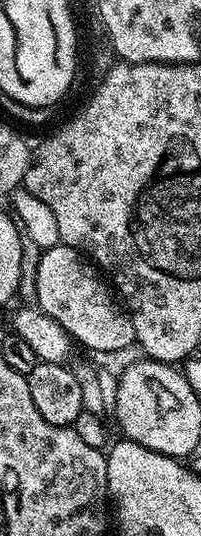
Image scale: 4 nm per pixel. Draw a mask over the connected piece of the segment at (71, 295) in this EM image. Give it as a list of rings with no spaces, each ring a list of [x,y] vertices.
[[[60,243],[44,249],[38,256],[41,257],[37,260],[37,277],[33,280],[37,287],[36,307],[55,318],[80,347],[82,344],[93,352],[121,352],[134,347],[128,311],[111,291],[106,277],[82,253]]]

